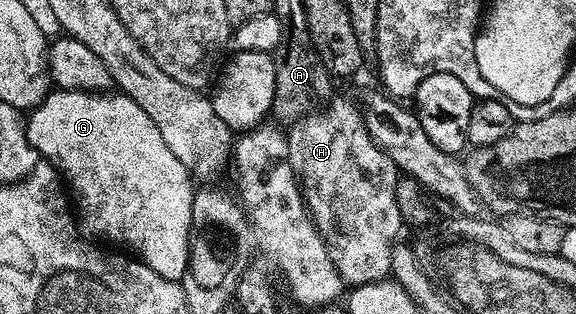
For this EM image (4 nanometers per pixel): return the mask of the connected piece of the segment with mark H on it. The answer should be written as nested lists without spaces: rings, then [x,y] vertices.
[[[333,95],[328,106],[317,112],[307,113],[293,121],[287,129],[289,162],[294,176],[302,191],[302,199],[320,233],[335,232],[338,237],[334,244],[338,247],[333,253],[333,260],[338,272],[347,285],[374,284],[378,280],[387,279],[391,275],[392,245],[398,227],[404,221],[396,206],[395,182],[400,171],[391,158],[383,152],[367,130],[365,115],[358,107],[344,96]]]

